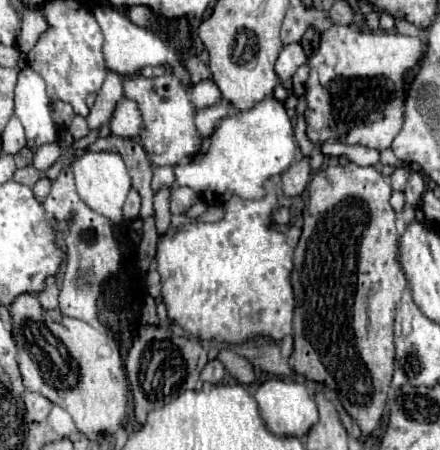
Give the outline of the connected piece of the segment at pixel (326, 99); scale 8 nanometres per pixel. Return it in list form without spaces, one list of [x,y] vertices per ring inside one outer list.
[[[332,25],[322,33],[320,49],[310,59],[310,77],[306,83],[306,123],[308,137],[314,145],[336,139],[342,143],[360,143],[378,151],[390,147],[392,139],[402,129],[404,119],[404,73],[424,55],[424,45],[418,37],[406,37],[386,31],[354,31],[354,27]]]

